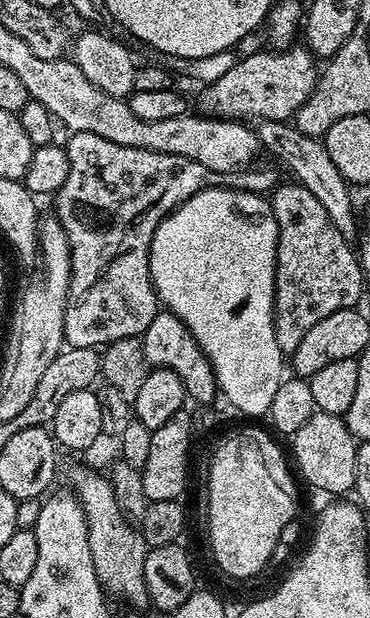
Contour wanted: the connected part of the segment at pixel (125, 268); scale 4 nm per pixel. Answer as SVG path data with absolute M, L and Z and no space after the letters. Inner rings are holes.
M78 131L67 137L70 173L54 196L54 217L62 225L70 245L69 301L64 314L72 317L77 307L81 324L96 319L96 327L108 343L143 336L158 313L148 258L154 233L169 211L204 190L213 179L225 187L262 196L275 191L282 179L272 167L252 165L241 171L213 175L206 165L190 157L114 145L114 141L106 141L106 137L94 133ZM104 270L108 270L112 287L99 291L96 282Z

